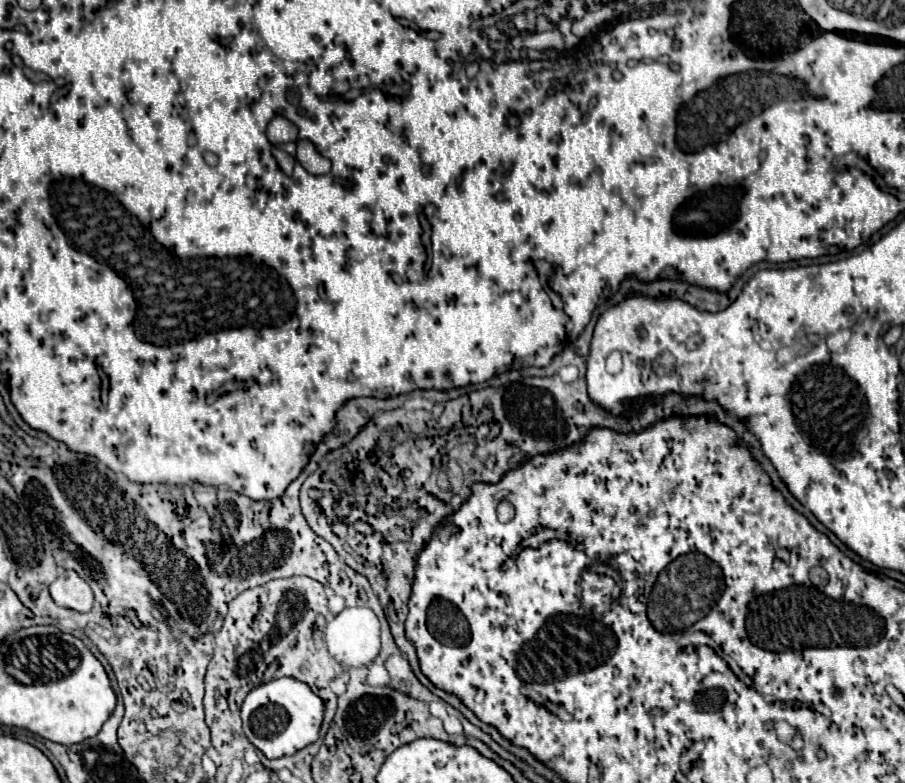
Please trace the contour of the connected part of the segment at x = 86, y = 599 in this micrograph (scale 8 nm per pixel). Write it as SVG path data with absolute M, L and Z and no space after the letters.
M64 570L52 584L50 594L58 606L72 608L78 612L88 612L94 602L94 594L86 580L82 580L74 570Z

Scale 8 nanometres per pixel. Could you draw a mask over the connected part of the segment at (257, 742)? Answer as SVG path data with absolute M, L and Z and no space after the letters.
M278 678L254 688L242 708L242 730L246 738L270 760L292 756L298 750L318 740L320 724L324 718L322 700L308 688L308 684L294 678Z

